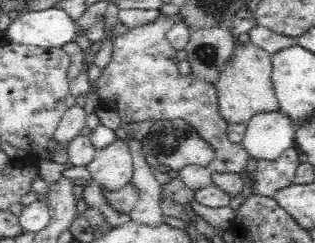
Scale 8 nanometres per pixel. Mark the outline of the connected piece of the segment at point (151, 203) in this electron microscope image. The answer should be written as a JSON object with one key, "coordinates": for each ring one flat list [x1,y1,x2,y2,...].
{"coordinates":[[128,135,128,145,132,152,134,171,130,182,138,190,138,201,134,204,130,217,132,221,141,224,157,225,164,223,164,212,161,210,159,192,161,185,155,179,151,167,145,161,142,141]]}

